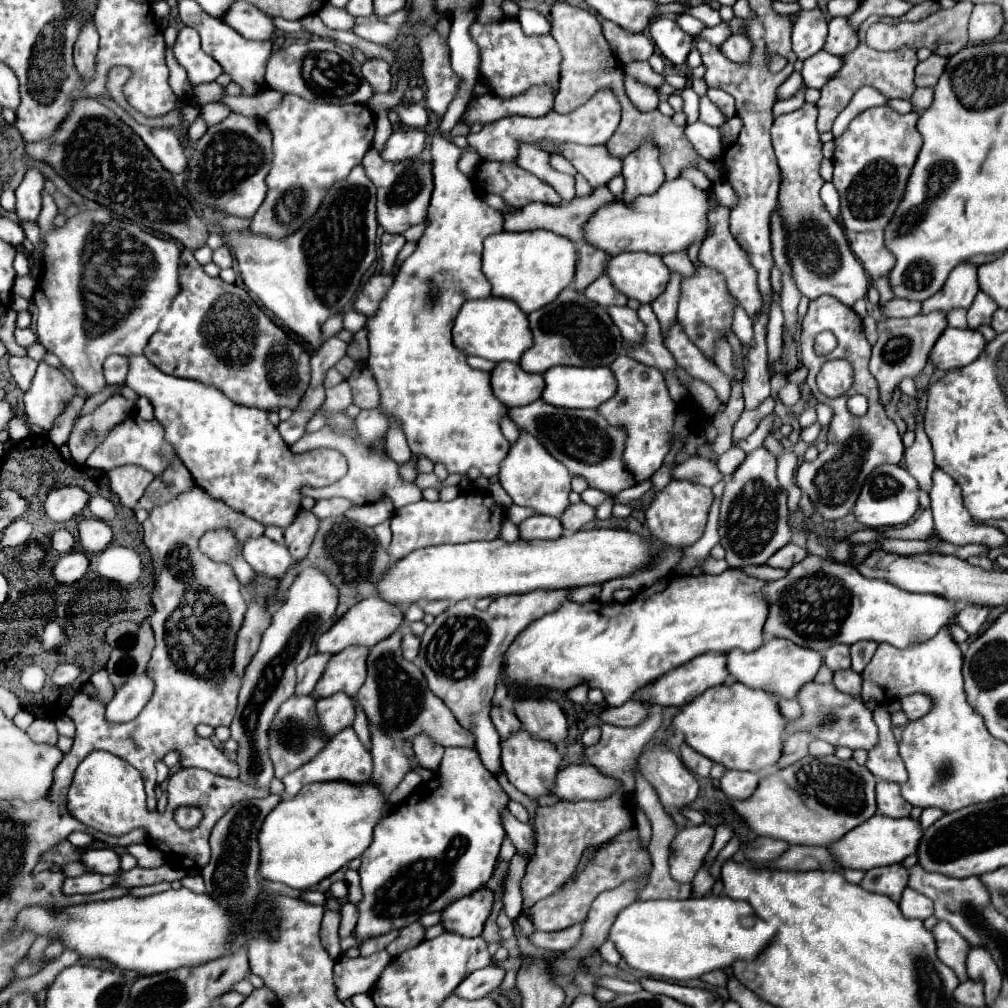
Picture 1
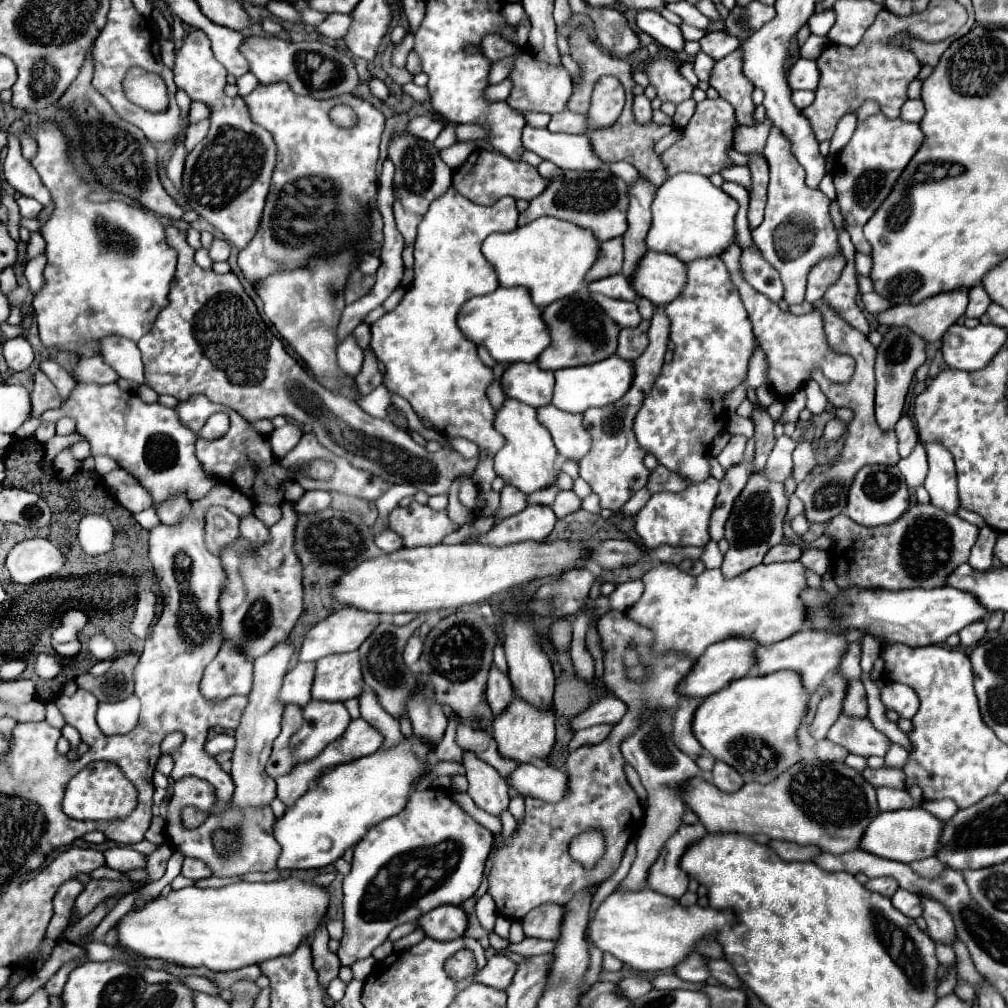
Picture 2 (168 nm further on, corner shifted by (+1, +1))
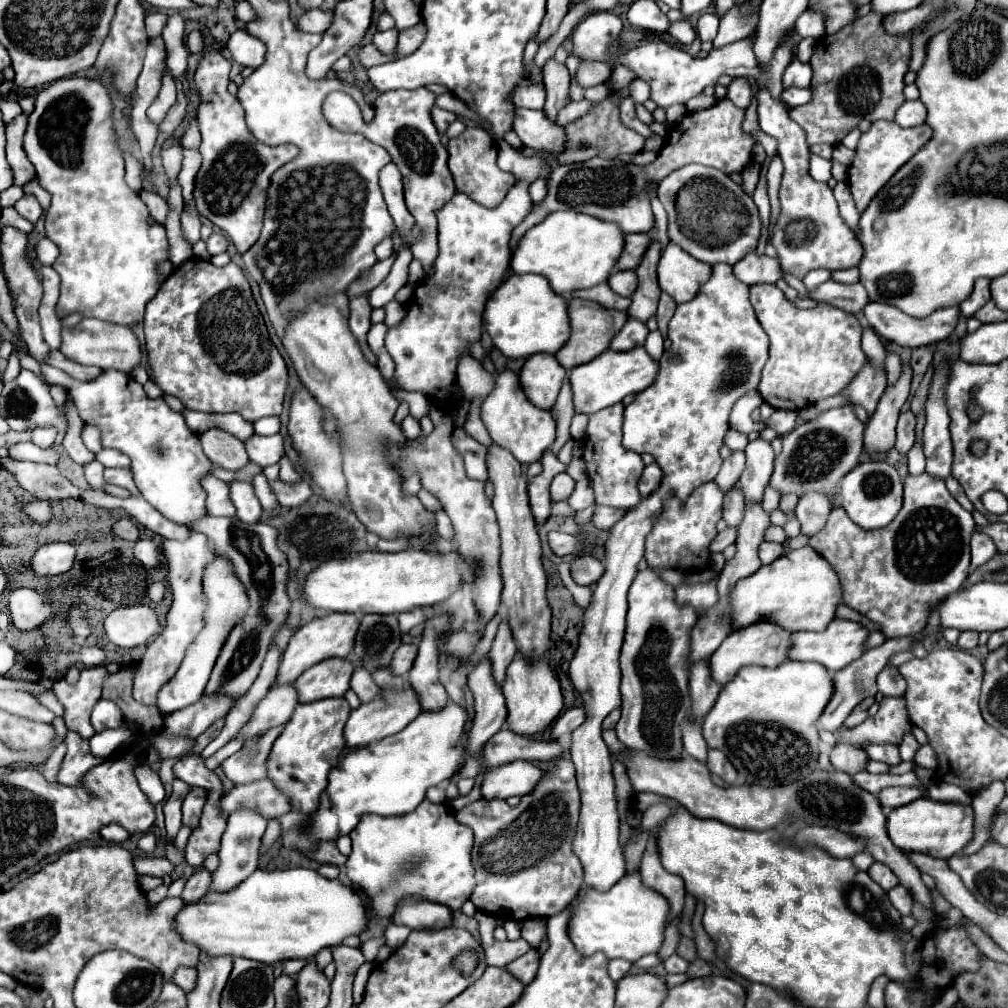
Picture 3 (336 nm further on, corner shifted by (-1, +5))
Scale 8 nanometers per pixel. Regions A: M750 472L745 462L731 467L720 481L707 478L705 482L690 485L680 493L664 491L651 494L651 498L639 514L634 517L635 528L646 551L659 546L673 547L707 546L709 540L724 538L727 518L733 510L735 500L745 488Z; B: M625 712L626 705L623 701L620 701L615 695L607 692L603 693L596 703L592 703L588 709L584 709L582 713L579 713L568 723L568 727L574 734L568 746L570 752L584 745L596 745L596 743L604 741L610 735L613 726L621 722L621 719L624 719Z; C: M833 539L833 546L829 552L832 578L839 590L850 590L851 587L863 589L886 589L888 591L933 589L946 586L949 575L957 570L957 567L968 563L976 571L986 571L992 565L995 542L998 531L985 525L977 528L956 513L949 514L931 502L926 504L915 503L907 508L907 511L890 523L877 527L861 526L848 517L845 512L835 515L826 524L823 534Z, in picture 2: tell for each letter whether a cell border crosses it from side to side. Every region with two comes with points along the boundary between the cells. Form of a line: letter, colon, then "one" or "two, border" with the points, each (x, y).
A: two, border (720, 481), (708, 522), (711, 539)
B: two, border (613, 725), (611, 723), (601, 723), (576, 730), (573, 733)
C: two, border (979, 528), (976, 539), (970, 548), (968, 562)

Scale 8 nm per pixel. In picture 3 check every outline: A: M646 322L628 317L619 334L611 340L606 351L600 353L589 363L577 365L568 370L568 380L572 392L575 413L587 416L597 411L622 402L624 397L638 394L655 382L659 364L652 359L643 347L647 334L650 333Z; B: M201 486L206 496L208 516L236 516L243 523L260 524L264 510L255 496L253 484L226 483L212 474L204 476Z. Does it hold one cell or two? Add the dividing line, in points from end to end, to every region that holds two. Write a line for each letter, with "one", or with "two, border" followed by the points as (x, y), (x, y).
A: two, border (642, 346), (635, 346), (629, 350), (612, 350), (608, 348)
B: two, border (228, 483), (227, 490), (236, 515)

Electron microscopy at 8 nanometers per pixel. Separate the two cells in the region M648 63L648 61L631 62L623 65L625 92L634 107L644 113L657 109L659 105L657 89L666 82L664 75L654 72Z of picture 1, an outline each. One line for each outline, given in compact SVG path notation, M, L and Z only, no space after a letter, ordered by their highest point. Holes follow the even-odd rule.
M644 61L625 64L623 65L623 73L636 78L636 80L647 84L647 86L652 86L658 89L664 84L664 82L666 82L666 80L664 80L664 75L654 72L648 63L648 61Z
M624 75L623 79L625 92L630 99L630 102L635 108L638 108L640 112L650 112L657 109L659 105L659 95L657 89L652 86L647 86L636 80L630 75Z

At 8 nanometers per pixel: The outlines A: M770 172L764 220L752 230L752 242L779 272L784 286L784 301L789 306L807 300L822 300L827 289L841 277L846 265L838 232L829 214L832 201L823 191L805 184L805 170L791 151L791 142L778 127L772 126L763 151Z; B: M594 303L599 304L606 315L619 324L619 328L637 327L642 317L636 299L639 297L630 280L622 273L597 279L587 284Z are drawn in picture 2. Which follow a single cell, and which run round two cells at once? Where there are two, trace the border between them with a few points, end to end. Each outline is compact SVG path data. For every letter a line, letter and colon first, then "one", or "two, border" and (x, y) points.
A: two, border (841, 254), (838, 253), (833, 257), (823, 258), (808, 272), (805, 284), (805, 299)
B: two, border (590, 293), (598, 292), (613, 298), (635, 301)

